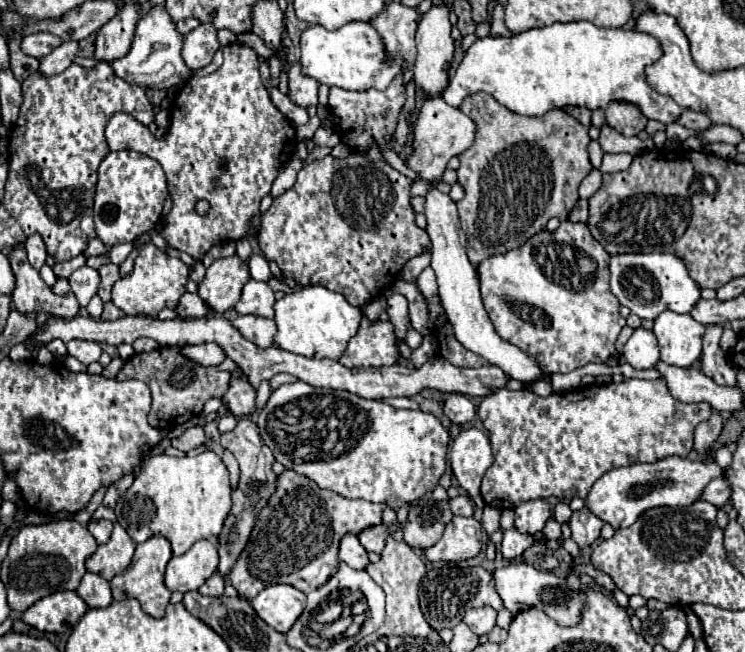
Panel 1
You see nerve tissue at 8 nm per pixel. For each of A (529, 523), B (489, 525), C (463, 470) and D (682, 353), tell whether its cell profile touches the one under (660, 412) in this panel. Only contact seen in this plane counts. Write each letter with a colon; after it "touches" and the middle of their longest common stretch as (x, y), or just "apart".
A: touches (528, 500)
B: touches (493, 506)
C: touches (486, 470)
D: apart

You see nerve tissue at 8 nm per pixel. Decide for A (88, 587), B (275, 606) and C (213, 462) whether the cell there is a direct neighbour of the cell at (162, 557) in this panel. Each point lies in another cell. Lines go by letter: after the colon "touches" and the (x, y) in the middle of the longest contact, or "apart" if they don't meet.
A: touches (111, 591)
B: apart
C: touches (164, 538)

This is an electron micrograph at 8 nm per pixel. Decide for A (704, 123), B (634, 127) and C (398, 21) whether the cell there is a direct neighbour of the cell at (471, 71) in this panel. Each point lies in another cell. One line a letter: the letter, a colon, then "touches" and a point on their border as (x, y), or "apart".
A: touches (682, 115)
B: touches (628, 103)
C: apart

